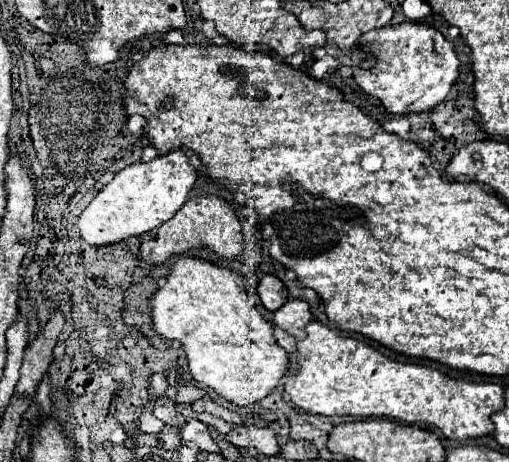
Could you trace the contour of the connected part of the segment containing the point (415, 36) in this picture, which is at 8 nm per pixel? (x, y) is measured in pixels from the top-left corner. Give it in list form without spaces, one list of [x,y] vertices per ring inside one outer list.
[[[403,22],[399,26],[383,26],[375,32],[367,32],[359,42],[375,58],[375,66],[369,70],[353,68],[353,80],[367,94],[381,100],[389,114],[427,112],[443,102],[457,82],[459,58],[453,42],[445,40],[439,30],[427,24]]]

